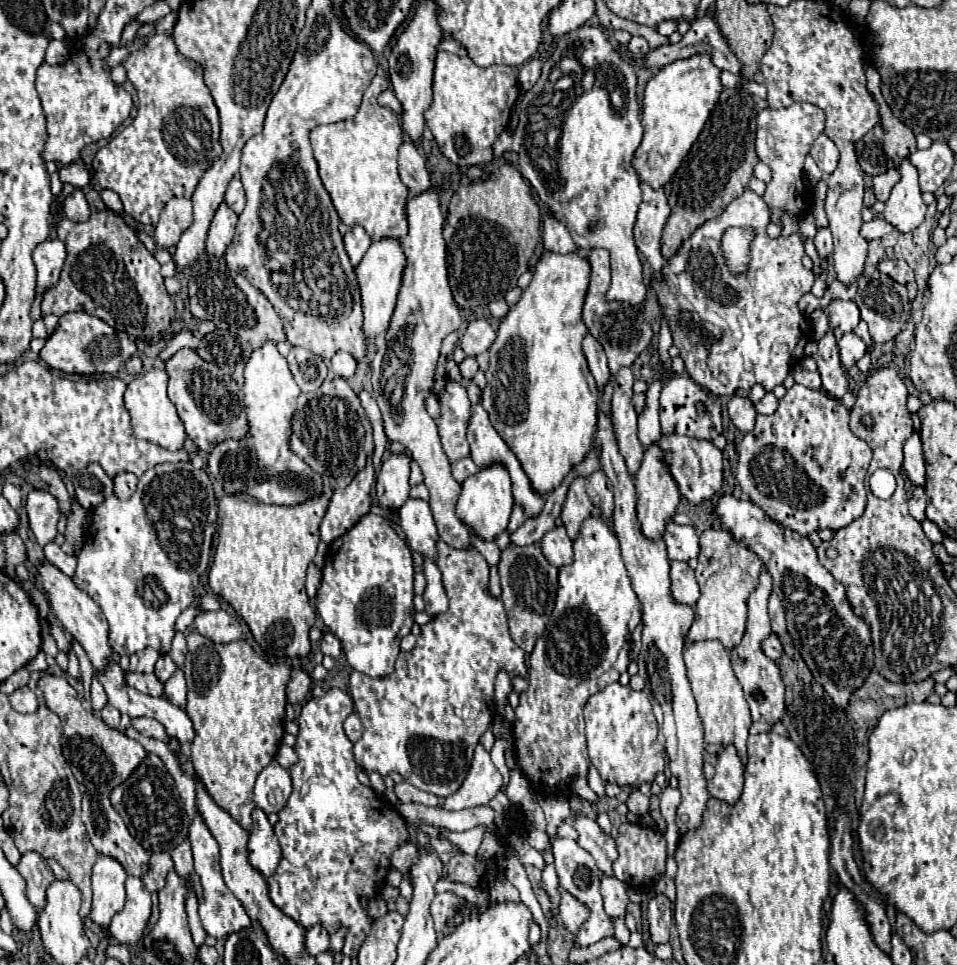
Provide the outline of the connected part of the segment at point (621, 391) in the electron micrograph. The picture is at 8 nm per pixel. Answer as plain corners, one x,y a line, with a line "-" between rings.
621,368
615,380
615,392
611,400
611,420
615,430
615,440
621,456
625,458
627,472
631,476
637,474
643,460
643,444
637,438
637,412
633,410
633,374
629,368

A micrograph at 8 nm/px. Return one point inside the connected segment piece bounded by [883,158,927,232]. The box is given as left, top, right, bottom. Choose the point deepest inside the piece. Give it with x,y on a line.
905,209

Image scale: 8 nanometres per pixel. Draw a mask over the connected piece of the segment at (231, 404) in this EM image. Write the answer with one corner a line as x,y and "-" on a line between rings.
181,348
171,358
167,358
165,372
169,376
167,396
177,408
187,436
199,450
209,452
217,442
223,442
227,438
237,440
247,434
245,410
239,406
243,392
229,374
221,372
221,368
217,368
213,362
201,360
201,356
193,348

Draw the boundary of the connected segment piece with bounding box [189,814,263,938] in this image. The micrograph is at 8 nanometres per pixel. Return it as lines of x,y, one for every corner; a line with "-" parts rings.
195,814
193,826
189,830
189,840
191,840
191,848
193,848
193,860
195,860
195,872
199,874
201,880
201,888
203,888
203,896
199,900
199,918
203,924
203,930
213,936
213,938
227,938
233,932
241,932
245,928
253,928
255,932
263,934
263,928
251,920
251,916
247,914
247,910
243,908
243,904
233,896
233,892
229,892
229,888
223,882
221,876
221,866
219,866
219,848
217,848
217,840
211,836
211,832
207,830
205,822
201,820
199,814

